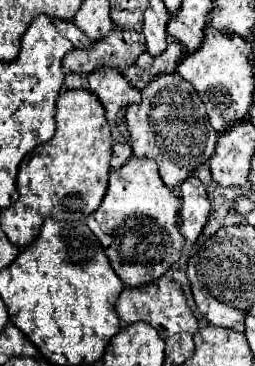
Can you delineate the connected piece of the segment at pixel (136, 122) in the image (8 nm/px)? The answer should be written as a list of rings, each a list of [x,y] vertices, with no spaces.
[[[159,73],[157,77],[153,77],[147,87],[141,91],[143,99],[139,105],[129,105],[127,113],[125,113],[125,121],[129,127],[129,143],[133,147],[135,157],[151,157],[157,161],[159,165],[159,175],[163,179],[163,183],[169,189],[175,189],[177,183],[185,181],[205,159],[209,159],[215,151],[215,129],[209,123],[209,117],[205,113],[205,105],[199,99],[199,95],[195,93],[193,85],[187,85],[187,81],[183,81],[183,77],[179,77],[177,73]]]

